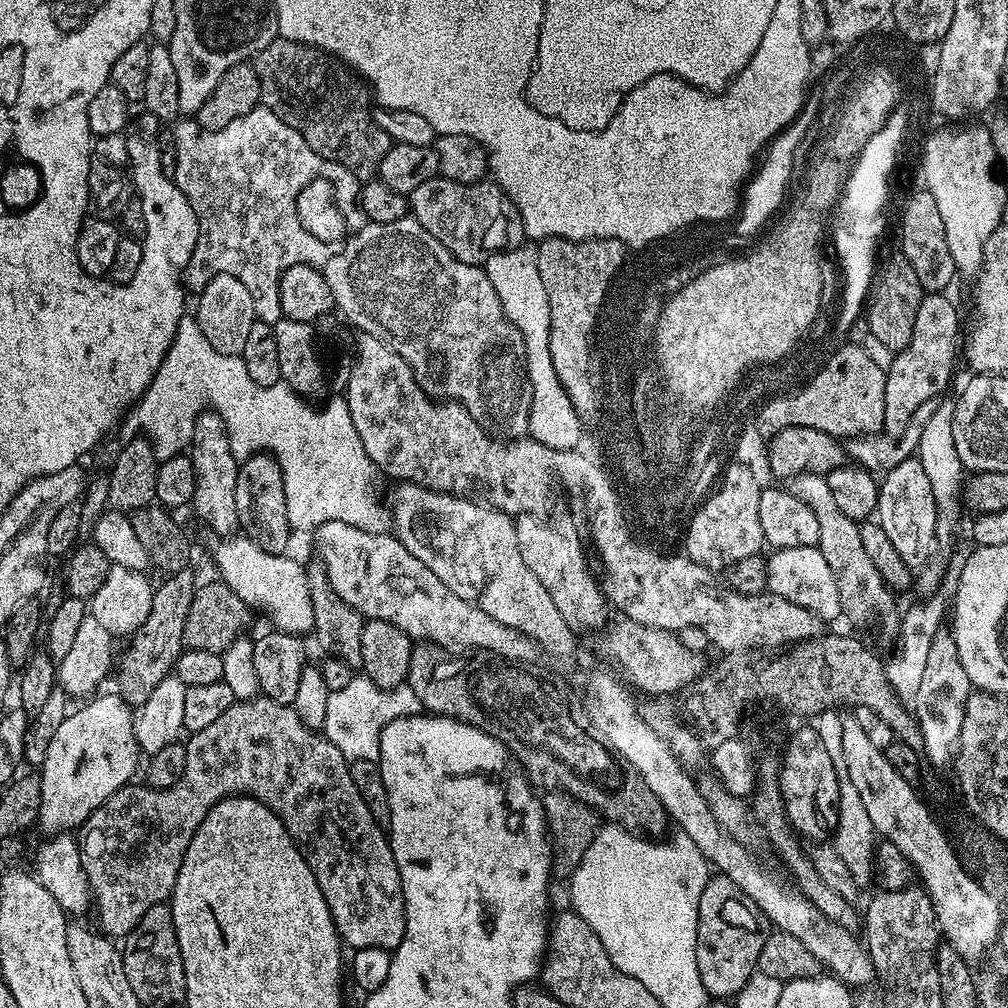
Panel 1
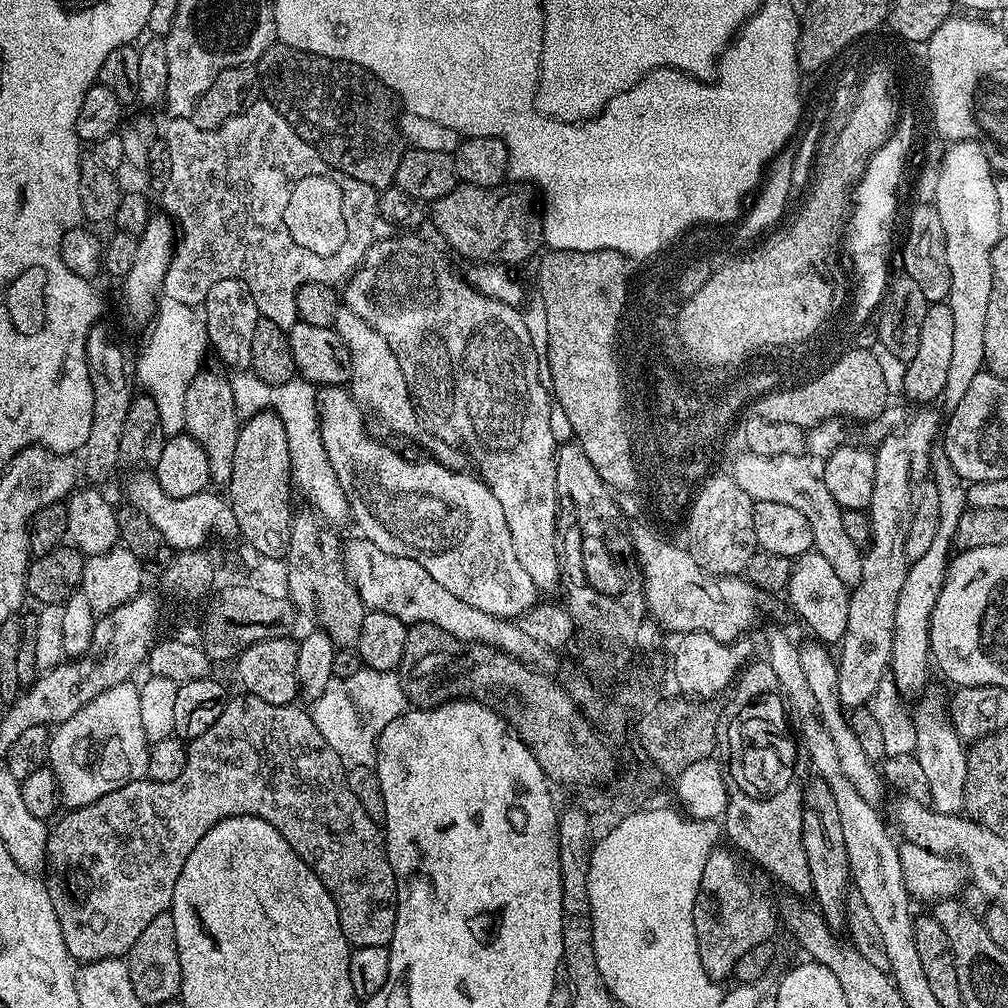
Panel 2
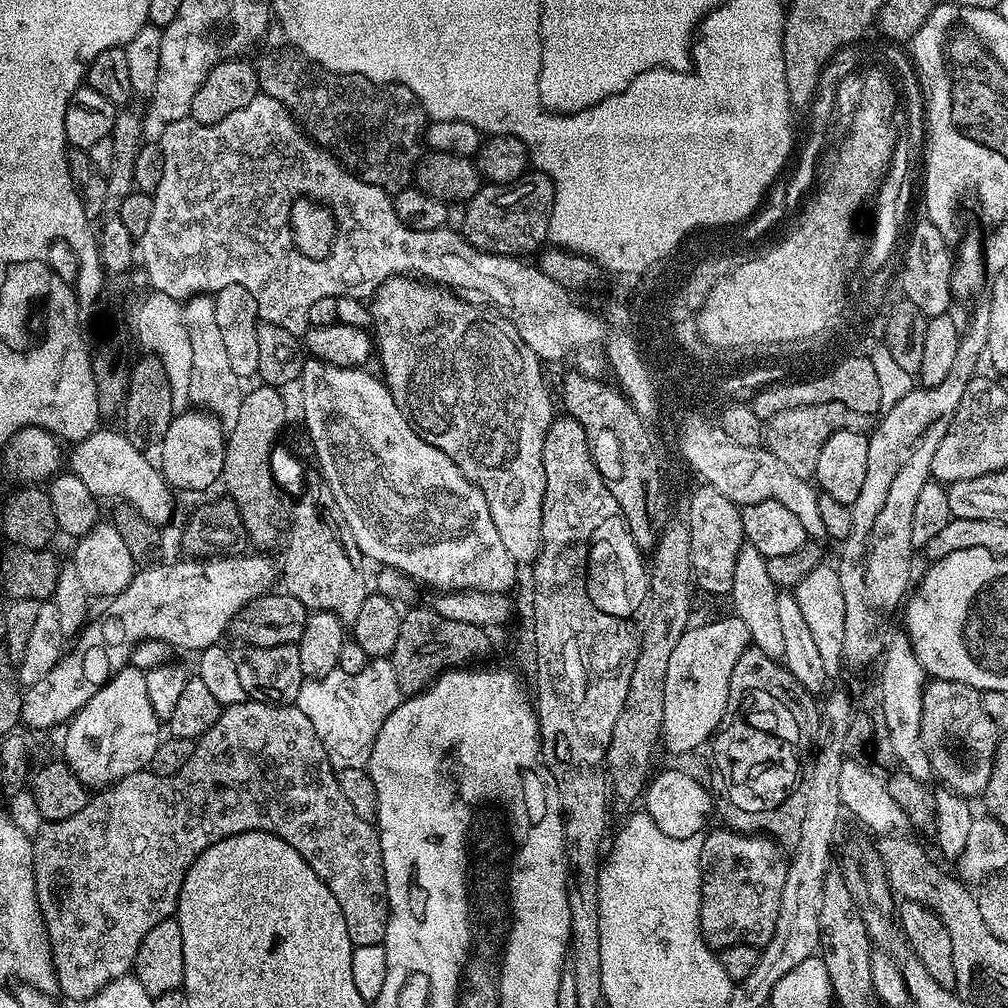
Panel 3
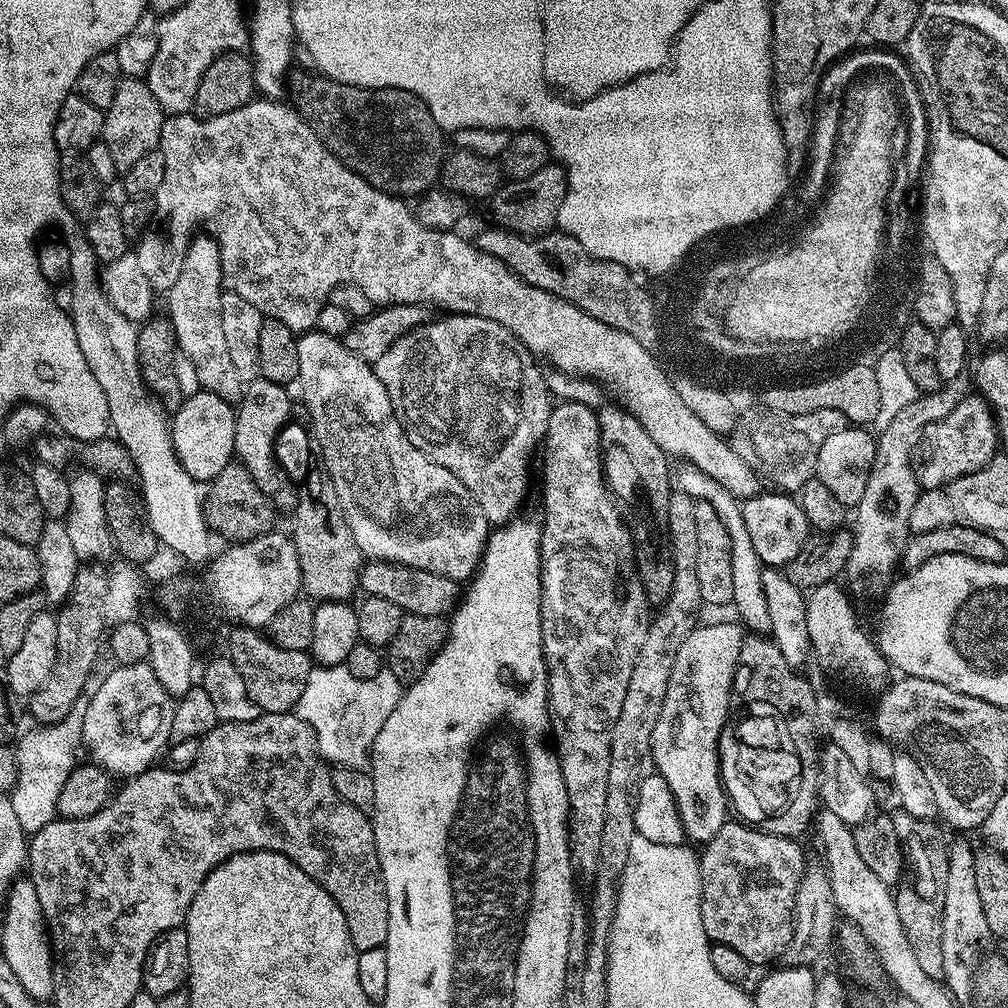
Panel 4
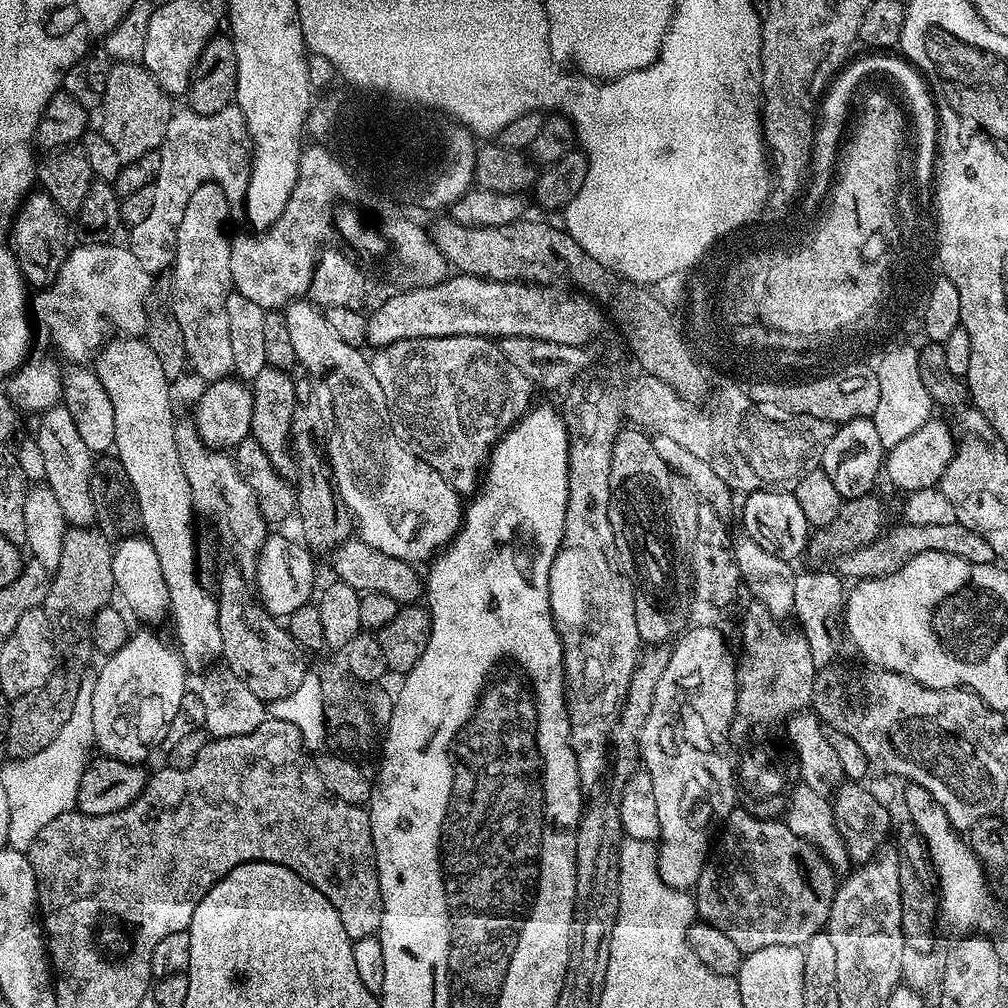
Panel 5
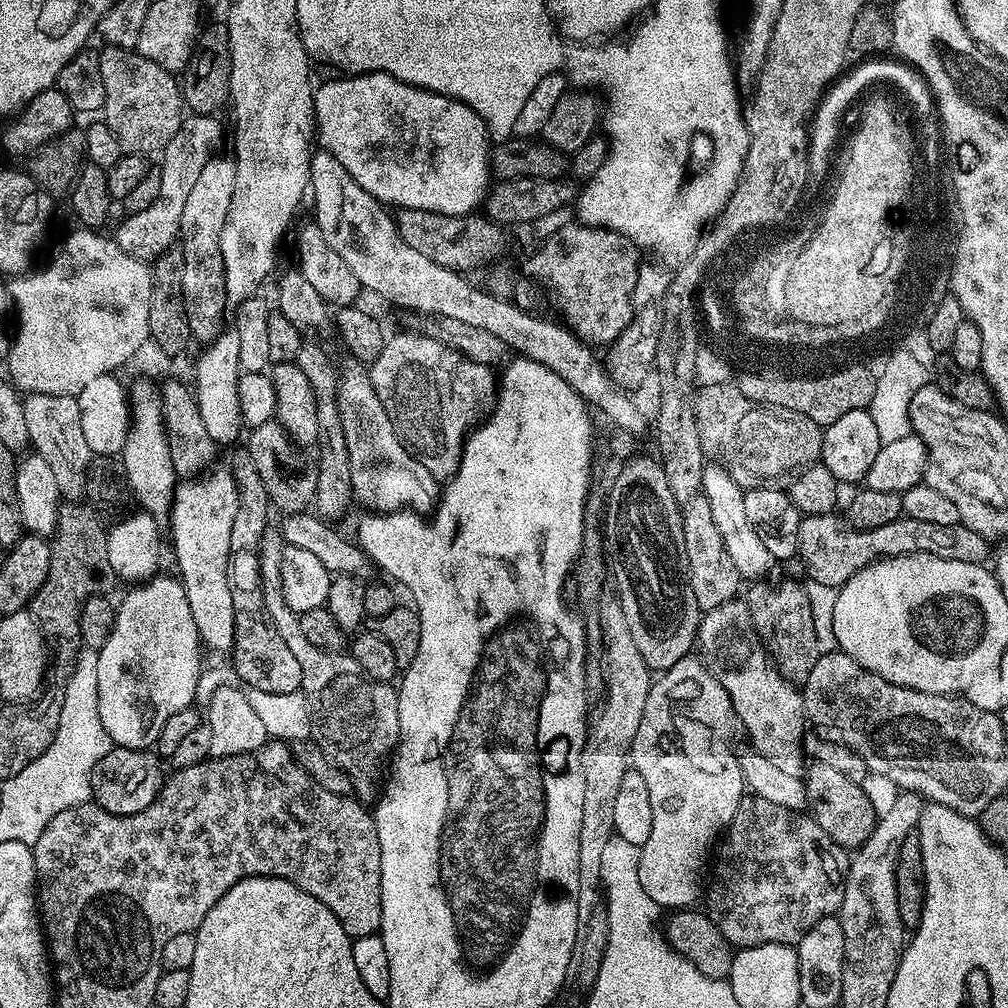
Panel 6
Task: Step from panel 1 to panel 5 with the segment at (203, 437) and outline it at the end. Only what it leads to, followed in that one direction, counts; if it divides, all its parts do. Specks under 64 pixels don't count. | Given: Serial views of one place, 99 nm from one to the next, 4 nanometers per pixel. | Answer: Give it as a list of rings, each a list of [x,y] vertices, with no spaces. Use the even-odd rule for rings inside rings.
[[[203,184],[190,194],[182,222],[176,231],[176,259],[170,269],[172,309],[186,338],[188,364],[204,382],[225,379],[232,372],[234,353],[230,347],[230,322],[226,322],[226,298],[233,291],[230,254],[232,242],[224,233],[230,202],[219,184]]]

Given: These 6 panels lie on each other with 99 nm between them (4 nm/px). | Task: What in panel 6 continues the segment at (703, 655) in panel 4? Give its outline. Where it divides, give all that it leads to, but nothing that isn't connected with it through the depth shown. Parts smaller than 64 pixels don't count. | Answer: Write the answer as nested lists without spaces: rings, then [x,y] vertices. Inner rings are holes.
[[[685,658],[677,662],[674,666],[667,668],[663,674],[653,683],[652,689],[646,698],[646,710],[642,710],[642,722],[638,722],[638,734],[634,734],[634,742],[630,753],[631,767],[638,774],[642,774],[643,781],[646,782],[646,791],[650,794],[650,814],[653,815],[650,821],[650,838],[640,845],[640,861],[638,862],[638,878],[642,882],[642,890],[654,898],[654,902],[664,910],[684,910],[696,899],[701,899],[702,884],[700,879],[704,876],[704,863],[707,862],[708,847],[717,843],[718,837],[727,829],[729,822],[734,818],[738,810],[738,802],[746,794],[744,779],[737,753],[732,753],[732,727],[737,727],[738,721],[734,706],[723,689],[711,674],[706,665],[696,658]]]

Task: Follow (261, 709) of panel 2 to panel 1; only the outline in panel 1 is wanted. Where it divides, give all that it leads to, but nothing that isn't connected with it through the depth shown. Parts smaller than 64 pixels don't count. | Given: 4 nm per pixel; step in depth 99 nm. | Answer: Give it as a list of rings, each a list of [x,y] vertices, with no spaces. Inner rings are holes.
[[[263,694],[251,700],[237,700],[235,704],[230,706],[230,710],[225,710],[212,725],[206,726],[206,730],[193,732],[187,739],[188,757],[186,758],[186,770],[182,774],[182,778],[178,778],[178,782],[174,782],[174,786],[169,788],[150,788],[144,782],[139,782],[140,784],[129,782],[114,794],[110,794],[110,798],[106,798],[106,802],[102,802],[102,806],[98,806],[98,810],[94,810],[94,814],[90,814],[90,818],[86,818],[86,822],[81,824],[78,829],[82,870],[86,870],[86,878],[92,891],[94,912],[96,908],[96,920],[100,923],[98,928],[103,935],[109,938],[128,936],[130,930],[134,930],[134,926],[138,926],[142,914],[146,914],[146,910],[150,910],[150,906],[158,906],[171,897],[174,890],[174,882],[178,878],[178,870],[182,866],[182,858],[186,854],[186,846],[190,846],[190,838],[194,838],[198,826],[202,826],[206,814],[210,814],[212,807],[225,800],[227,796],[252,796],[270,810],[274,810],[274,814],[278,814],[282,826],[286,826],[290,838],[306,858],[306,866],[310,866],[310,870],[318,882],[318,890],[322,890],[322,898],[326,898],[326,906],[330,910],[332,921],[341,941],[347,947],[349,944],[349,949],[352,950],[364,947],[378,947],[391,953],[399,946],[406,934],[406,910],[404,909],[402,882],[398,874],[398,862],[394,862],[394,854],[392,853],[392,847],[388,844],[385,829],[378,822],[374,822],[374,814],[370,814],[370,806],[366,806],[362,794],[358,794],[358,786],[354,786],[354,778],[352,777],[349,761],[345,760],[342,750],[338,750],[338,746],[334,746],[334,742],[327,740],[317,729],[308,726],[295,712],[293,705],[274,702]]]

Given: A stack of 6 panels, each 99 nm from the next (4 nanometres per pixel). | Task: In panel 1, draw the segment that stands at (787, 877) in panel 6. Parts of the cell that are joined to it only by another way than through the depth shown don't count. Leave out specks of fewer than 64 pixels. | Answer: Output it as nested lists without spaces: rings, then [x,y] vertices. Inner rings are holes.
[[[713,875],[698,898],[696,965],[702,986],[712,998],[735,998],[758,970],[762,946],[774,931],[758,906],[730,878]]]

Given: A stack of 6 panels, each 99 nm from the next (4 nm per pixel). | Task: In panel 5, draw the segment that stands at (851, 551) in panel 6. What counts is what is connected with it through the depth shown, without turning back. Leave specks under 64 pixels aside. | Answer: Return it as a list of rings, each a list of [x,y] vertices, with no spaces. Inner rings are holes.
[[[903,522],[897,524],[897,528],[892,528],[889,532],[887,529],[877,540],[862,546],[862,550],[854,550],[839,557],[834,564],[835,571],[852,582],[873,580],[902,570],[902,566],[906,566],[910,558],[918,558],[918,554],[927,552],[954,554],[954,558],[966,558],[966,562],[975,564],[991,564],[996,560],[994,550],[990,550],[990,542],[986,542],[982,534],[974,534],[974,530],[961,524],[955,523],[950,526],[914,526]]]

